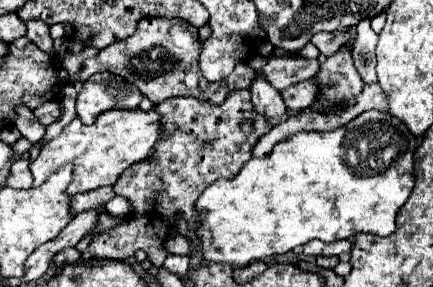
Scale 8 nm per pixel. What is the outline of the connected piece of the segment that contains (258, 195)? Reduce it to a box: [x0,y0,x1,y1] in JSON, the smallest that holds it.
[197,110,417,268]

